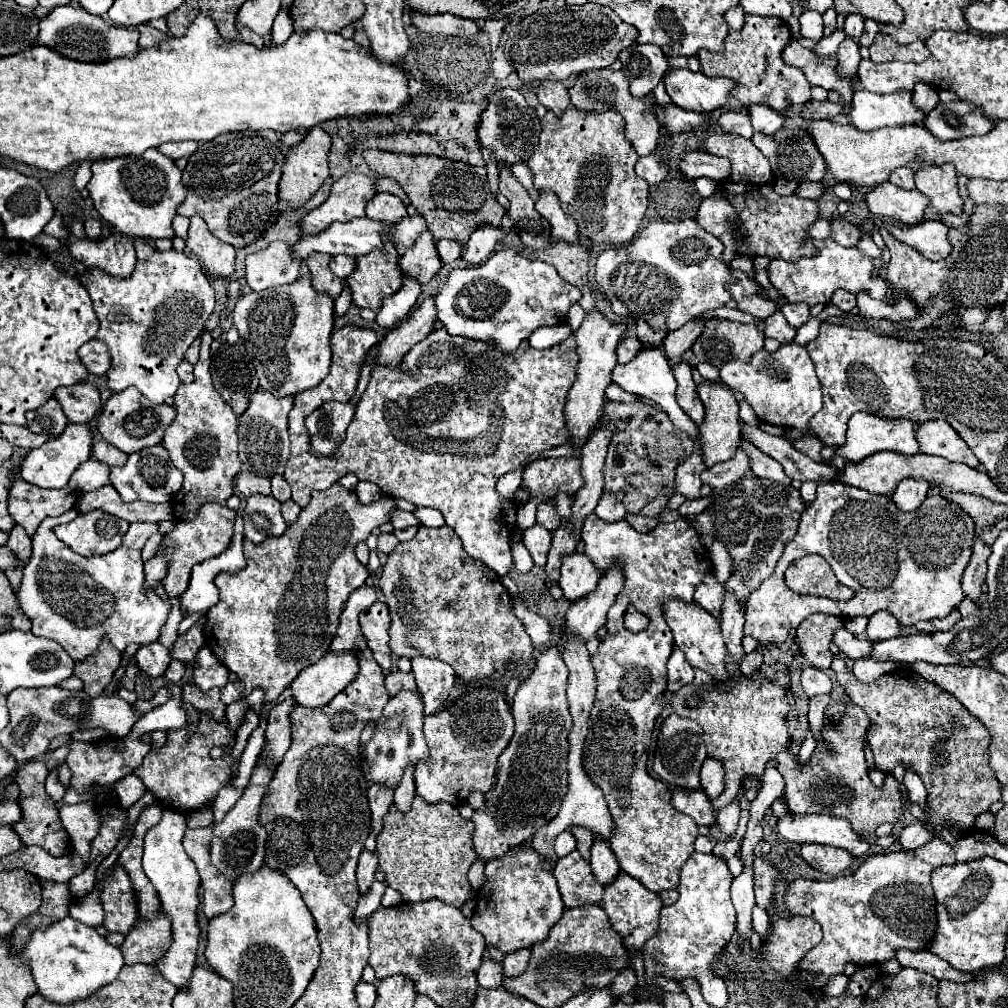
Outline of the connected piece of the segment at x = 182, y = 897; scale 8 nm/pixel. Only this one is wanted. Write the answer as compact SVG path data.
M165 809L163 819L157 827L149 829L145 835L145 851L143 851L143 871L153 883L153 887L159 893L163 913L167 913L171 921L171 931L173 931L173 941L167 953L153 963L157 973L163 975L163 979L171 981L175 987L185 987L191 981L191 973L195 967L195 957L197 957L197 947L199 947L199 873L195 869L195 863L191 857L185 853L181 845L181 837L187 829L185 817Z

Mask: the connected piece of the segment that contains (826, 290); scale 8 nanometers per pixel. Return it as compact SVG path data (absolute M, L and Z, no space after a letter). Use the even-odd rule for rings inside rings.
M823 239L811 241L813 247L817 249L815 257L803 257L795 263L783 261L783 259L773 259L767 267L769 281L771 285L785 297L787 303L807 303L809 307L817 303L829 303L833 293L837 289L845 289L851 293L865 291L873 299L885 299L887 297L887 283L881 277L873 277L873 259L861 255L857 247L841 247L833 239Z

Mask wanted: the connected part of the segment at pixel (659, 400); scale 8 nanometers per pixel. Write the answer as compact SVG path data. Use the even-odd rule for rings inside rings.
M645 347L643 353L639 353L639 357L635 357L635 361L629 361L627 365L617 365L611 371L611 381L617 383L621 389L633 393L633 395L641 395L645 399L655 401L669 415L669 421L673 423L673 427L677 427L679 431L683 431L695 443L695 447L703 447L703 441L701 441L701 435L699 435L699 427L689 419L689 415L675 401L677 381L675 381L675 375L671 373L669 359L659 349Z

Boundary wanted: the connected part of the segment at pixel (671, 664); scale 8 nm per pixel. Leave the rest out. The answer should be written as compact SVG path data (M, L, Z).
M677 647L673 649L673 655L671 655L669 661L667 661L667 669L669 669L669 673L667 673L667 677L669 677L667 689L669 689L671 693L675 693L675 691L679 691L681 687L693 683L693 667L685 661L683 653L681 653Z

